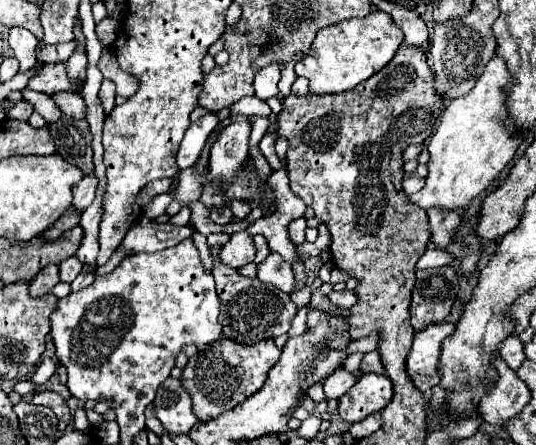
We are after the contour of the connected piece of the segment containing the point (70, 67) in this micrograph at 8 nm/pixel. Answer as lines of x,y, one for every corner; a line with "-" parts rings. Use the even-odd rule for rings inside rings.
81,25
75,27
75,39
79,41
79,49
69,57
67,61
67,73
73,81
85,77
85,67
87,67
87,57
85,57
85,35
81,31

